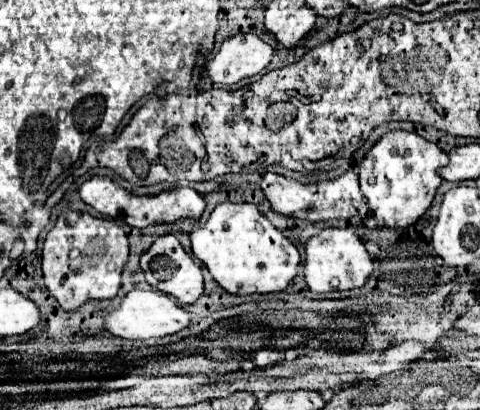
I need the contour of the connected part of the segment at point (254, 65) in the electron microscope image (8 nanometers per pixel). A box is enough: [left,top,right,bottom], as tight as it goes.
[206,33,272,85]

